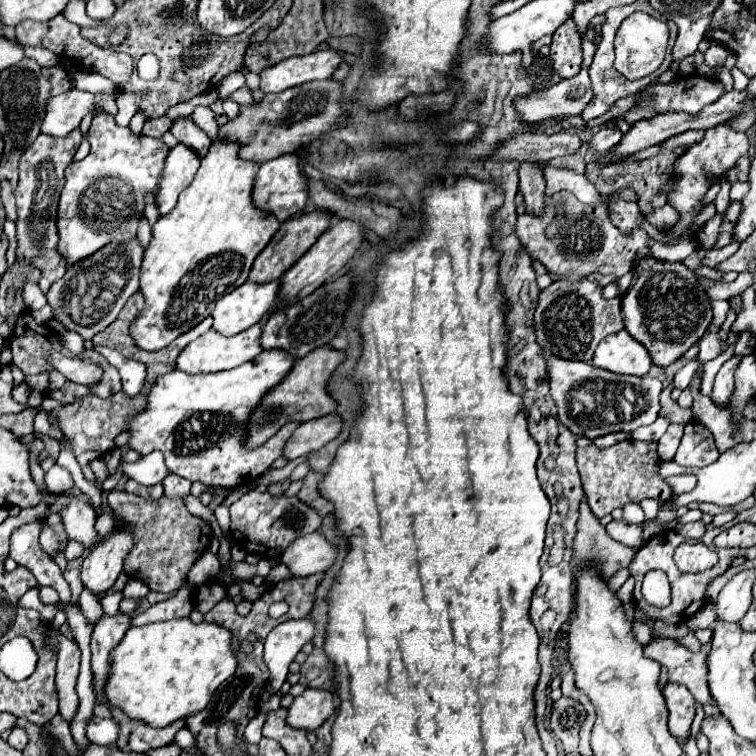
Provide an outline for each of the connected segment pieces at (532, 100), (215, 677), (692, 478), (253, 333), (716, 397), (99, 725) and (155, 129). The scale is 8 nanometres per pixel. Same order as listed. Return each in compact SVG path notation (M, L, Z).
M582 69L576 77L560 81L540 93L532 91L526 99L516 103L516 111L528 123L538 123L544 119L564 119L570 115L582 115L586 105L592 101L592 85L588 71Z
M190 619L156 621L144 627L132 627L124 639L116 645L110 657L110 675L104 687L104 697L112 707L118 707L130 719L144 721L150 727L166 727L178 719L202 711L214 691L236 671L236 657L230 647L232 635L220 625L212 623L192 623Z
M678 475L678 477L668 477L668 485L676 495L688 493L690 487L696 483L696 475Z
M252 325L250 329L246 329L234 337L222 337L220 333L210 329L184 347L184 351L176 359L176 369L186 371L190 375L194 375L194 373L216 373L216 371L224 371L224 369L234 369L234 367L254 359L260 353L262 353L260 325Z
M732 357L730 361L726 361L714 381L710 399L718 409L730 409L730 399L734 393L734 367L736 363L740 363L740 357Z
M92 717L86 727L86 737L96 745L116 745L118 739L118 725L112 719L100 719Z
M166 114L156 119L148 119L143 126L142 133L150 137L161 138L169 130L171 122L172 119Z

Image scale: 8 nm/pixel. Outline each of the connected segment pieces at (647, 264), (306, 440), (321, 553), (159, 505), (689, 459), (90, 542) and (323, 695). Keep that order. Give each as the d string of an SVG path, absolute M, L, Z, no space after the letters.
M648 257L640 259L634 271L634 279L622 297L624 329L646 347L654 365L666 367L680 359L706 333L712 321L710 299L694 271L690 273L684 263Z
M326 415L326 417L312 419L300 425L292 433L292 437L286 441L282 457L292 461L296 457L318 451L320 447L324 447L330 439L334 439L340 433L340 427L342 427L342 421L336 415Z
M320 533L298 537L288 547L280 561L290 569L294 577L308 577L326 571L336 559L336 547L332 547Z
M110 491L108 505L116 513L114 527L128 527L134 533L134 547L124 559L124 573L144 581L152 591L158 593L178 591L194 561L210 545L208 541L212 539L212 529L208 523L190 515L182 499L168 499L164 495L158 501L148 501L126 491Z
M690 421L684 429L682 443L676 451L674 461L686 467L706 467L720 457L712 433L698 421Z
M72 497L68 501L68 505L58 511L58 515L62 517L64 533L70 541L78 541L86 549L92 549L94 545L100 543L102 537L94 529L96 513L94 513L94 509L90 507L88 501Z
M306 689L288 707L288 725L304 731L314 731L334 713L334 695L330 691Z

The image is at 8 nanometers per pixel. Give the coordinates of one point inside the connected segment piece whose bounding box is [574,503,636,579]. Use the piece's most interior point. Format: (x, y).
(592, 541)

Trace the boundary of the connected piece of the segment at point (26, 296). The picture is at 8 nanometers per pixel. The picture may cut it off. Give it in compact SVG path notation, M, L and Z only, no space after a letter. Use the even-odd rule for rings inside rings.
M27 280L21 288L21 294L28 310L39 310L47 304L46 296L42 293L38 284Z

